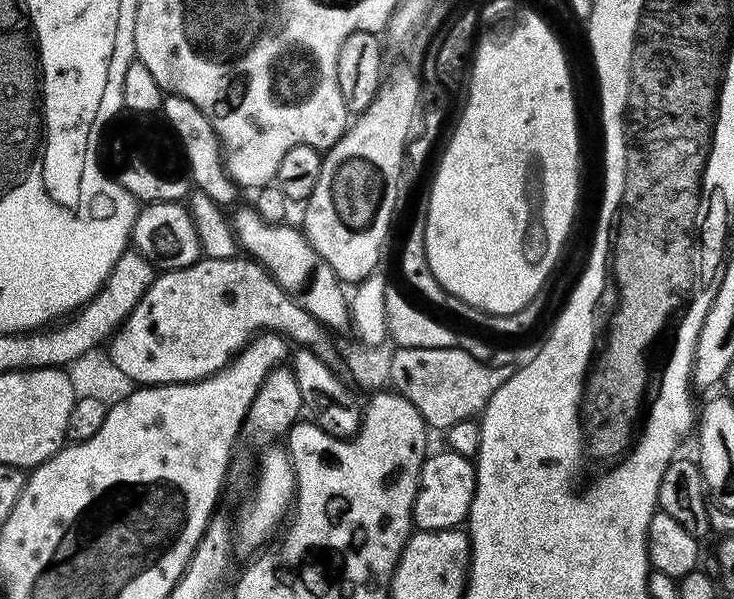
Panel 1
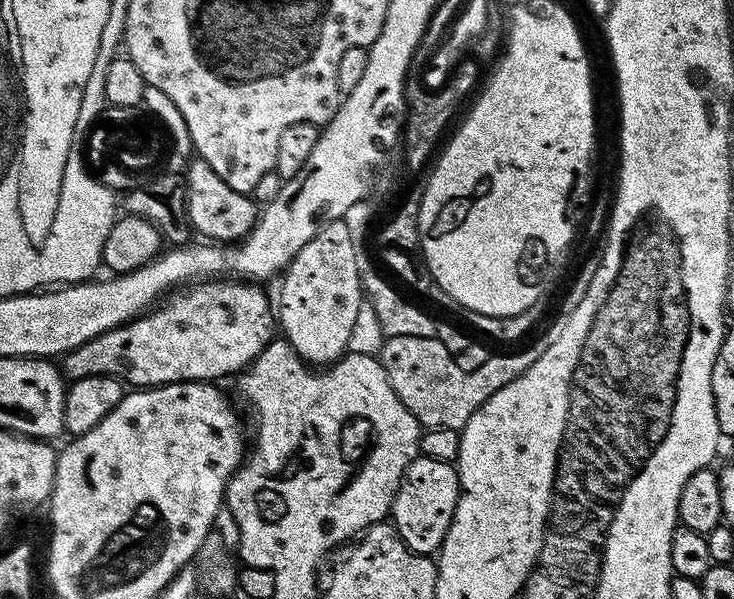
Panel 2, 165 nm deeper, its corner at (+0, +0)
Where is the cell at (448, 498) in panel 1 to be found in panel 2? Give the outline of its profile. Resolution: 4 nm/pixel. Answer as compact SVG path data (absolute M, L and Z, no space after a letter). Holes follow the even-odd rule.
M421 454L414 462L410 462L404 472L402 482L398 486L398 494L392 503L390 523L396 527L396 532L411 552L432 556L439 553L444 544L459 497L460 474L457 465L438 462L438 458Z

